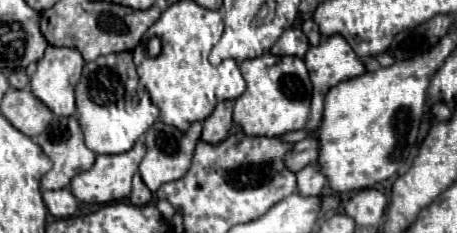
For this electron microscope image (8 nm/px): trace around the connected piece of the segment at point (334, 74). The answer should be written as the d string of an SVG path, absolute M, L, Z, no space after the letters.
M335 34L335 36L329 36L329 38L323 38L319 46L311 46L309 52L305 54L305 64L307 64L307 70L311 74L311 82L313 82L313 98L311 98L311 120L306 124L305 128L287 133L282 136L285 142L299 142L306 136L315 133L321 125L321 120L323 120L323 98L325 94L337 86L339 82L343 80L349 80L349 78L355 78L359 74L365 72L365 64L359 60L359 56L355 54L355 50L349 46L349 42Z

